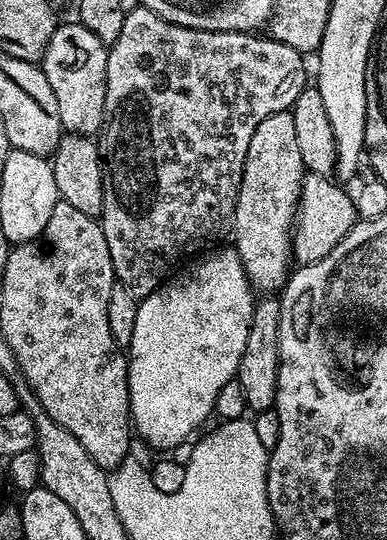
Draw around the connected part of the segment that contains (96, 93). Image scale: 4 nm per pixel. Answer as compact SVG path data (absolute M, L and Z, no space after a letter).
M81 23L59 24L48 43L40 62L42 74L48 79L56 95L56 107L60 107L60 123L67 133L94 137L101 133L106 118L104 95L106 94L106 54L108 47L88 27Z

